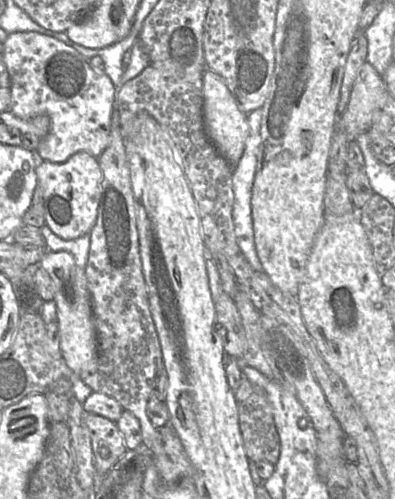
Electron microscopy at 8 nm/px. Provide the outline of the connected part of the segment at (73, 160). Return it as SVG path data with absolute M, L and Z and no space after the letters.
M77 152L63 163L41 162L36 175L37 186L42 189L46 226L64 240L89 234L97 220L103 180L98 157Z

